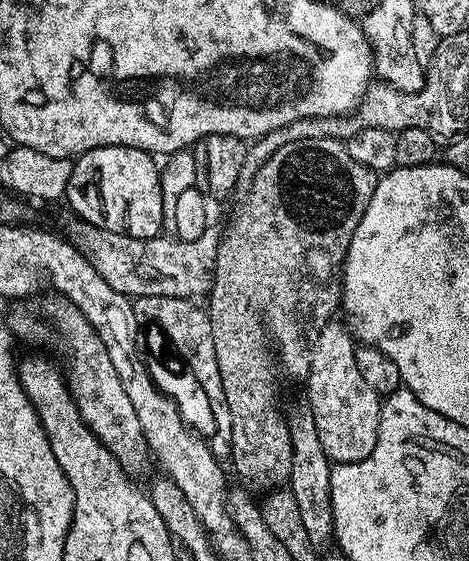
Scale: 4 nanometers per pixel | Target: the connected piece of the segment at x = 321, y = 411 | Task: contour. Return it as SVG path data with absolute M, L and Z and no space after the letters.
M336 330L326 331L318 350L312 353L305 385L305 402L314 420L318 444L330 463L355 464L373 452L380 426L382 399L366 384L357 367L352 335Z

